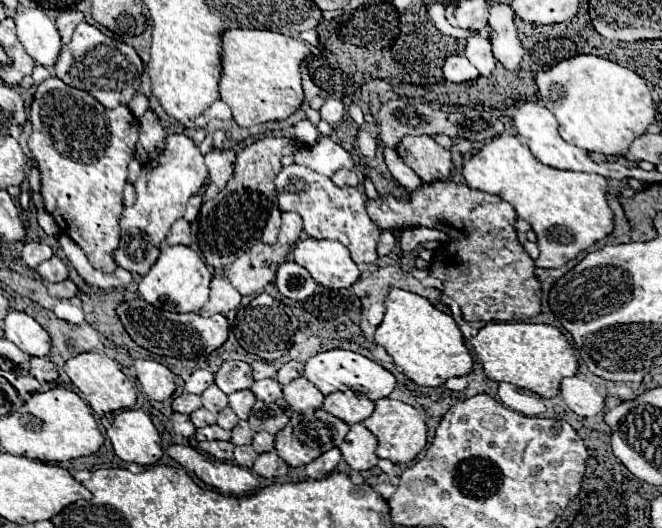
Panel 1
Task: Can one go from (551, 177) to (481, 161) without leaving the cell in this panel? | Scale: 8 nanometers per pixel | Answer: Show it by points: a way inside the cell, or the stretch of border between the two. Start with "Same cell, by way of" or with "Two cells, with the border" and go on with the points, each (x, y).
Same cell, by way of (514, 182)

